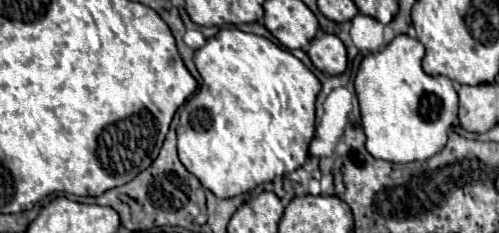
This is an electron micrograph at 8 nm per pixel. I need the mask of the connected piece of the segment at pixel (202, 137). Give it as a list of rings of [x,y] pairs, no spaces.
[[[223,27],[195,51],[195,65],[203,83],[183,105],[183,111],[179,109],[177,153],[185,169],[193,173],[203,187],[221,199],[229,199],[249,193],[257,185],[273,181],[277,175],[303,167],[309,157],[309,141],[315,133],[315,99],[321,83],[295,55],[265,37]]]

